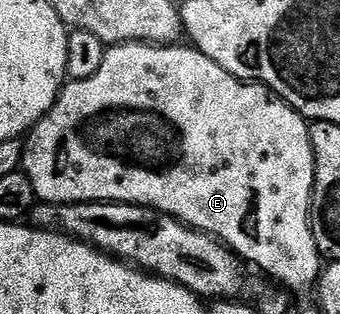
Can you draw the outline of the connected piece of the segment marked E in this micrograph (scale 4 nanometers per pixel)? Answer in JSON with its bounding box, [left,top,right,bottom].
[22,43,324,297]

